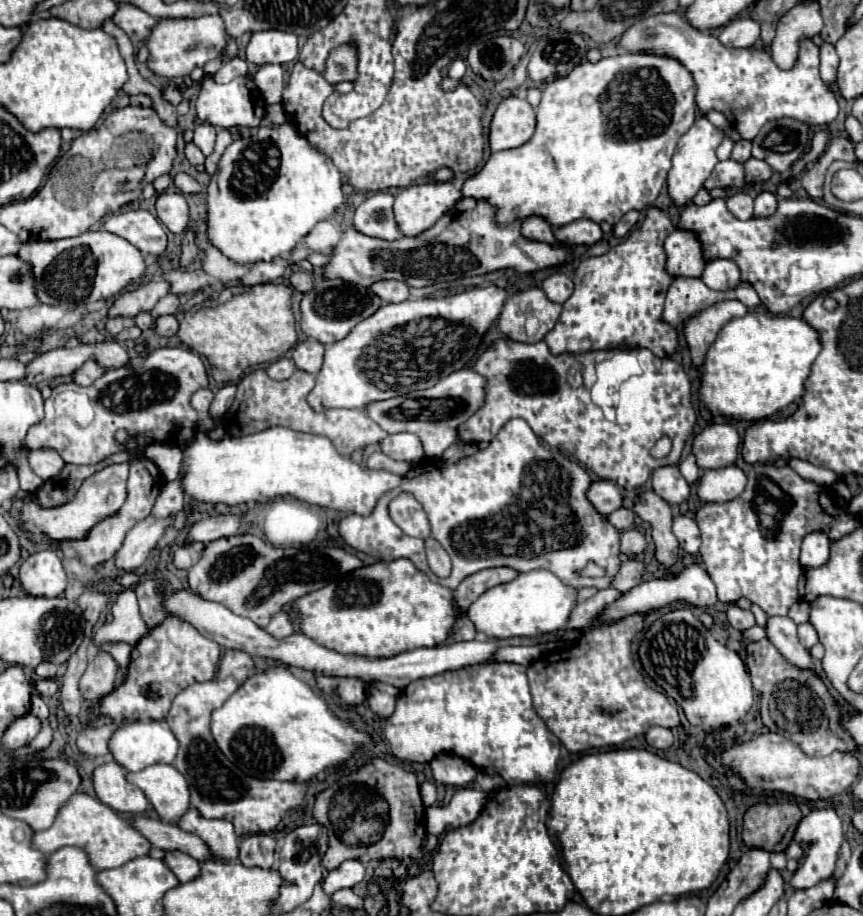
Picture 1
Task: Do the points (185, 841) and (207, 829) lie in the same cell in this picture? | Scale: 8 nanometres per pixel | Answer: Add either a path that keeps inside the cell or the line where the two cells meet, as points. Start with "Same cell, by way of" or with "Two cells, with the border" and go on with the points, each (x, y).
Two cells, with the border (176, 823), (183, 830), (198, 834), (207, 843), (207, 846), (210, 846), (214, 859)

